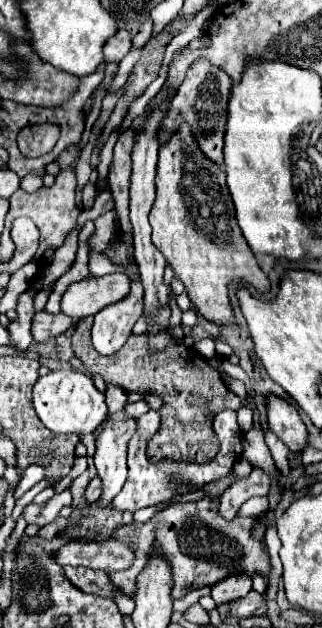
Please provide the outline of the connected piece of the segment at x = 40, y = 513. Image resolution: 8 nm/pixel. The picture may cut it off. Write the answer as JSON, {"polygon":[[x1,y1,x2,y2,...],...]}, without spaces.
{"polygon":[[64,490,61,493,56,493,41,505,29,503,23,510,22,516,28,524,37,524,40,527,44,527,56,520,58,510,62,506,71,506,71,504,71,492,70,490]]}

